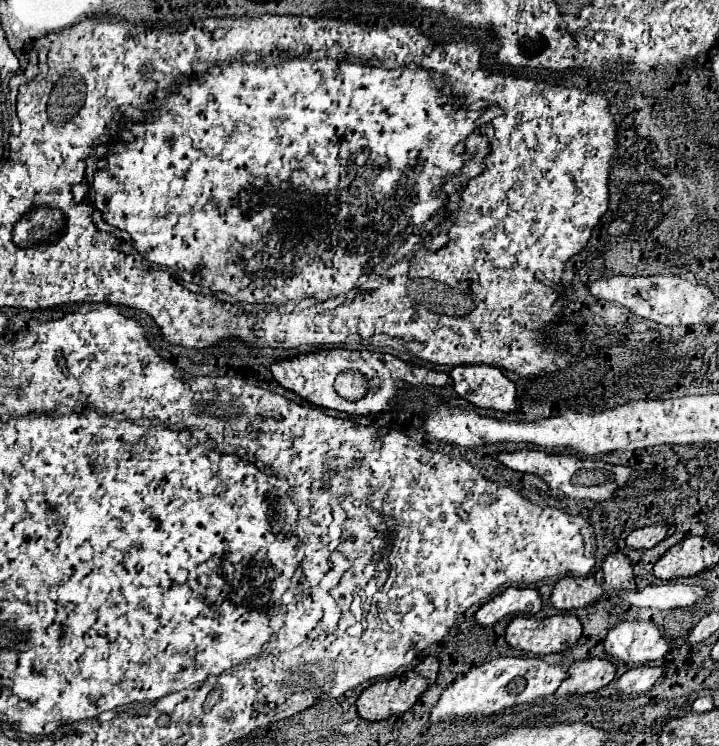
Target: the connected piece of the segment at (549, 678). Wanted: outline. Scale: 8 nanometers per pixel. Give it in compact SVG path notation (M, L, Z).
M502 657L492 659L482 667L470 669L464 677L456 679L440 697L434 707L430 721L440 723L442 719L466 719L472 715L492 715L520 703L534 703L540 697L552 695L560 683L568 677L562 665L548 665L534 657Z

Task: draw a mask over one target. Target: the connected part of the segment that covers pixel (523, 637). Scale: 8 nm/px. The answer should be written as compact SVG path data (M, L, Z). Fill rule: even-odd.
M554 615L546 619L514 617L506 627L508 645L532 653L560 653L574 645L582 635L582 623L574 615Z

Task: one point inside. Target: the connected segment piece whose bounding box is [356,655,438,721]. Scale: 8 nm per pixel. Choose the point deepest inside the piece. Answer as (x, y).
(396, 695)

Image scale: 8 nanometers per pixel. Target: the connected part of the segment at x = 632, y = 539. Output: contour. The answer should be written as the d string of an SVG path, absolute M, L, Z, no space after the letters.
M656 523L656 525L650 525L650 527L634 529L626 537L626 545L632 547L632 549L650 549L650 547L658 545L666 535L668 535L668 527L664 523Z

